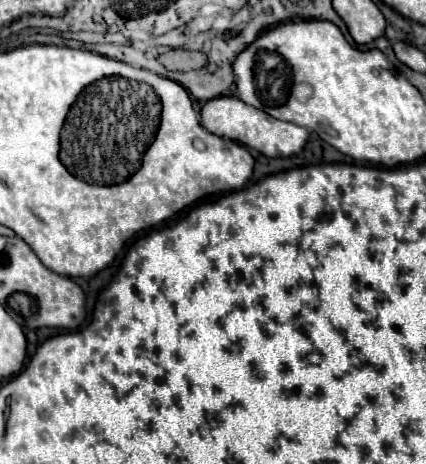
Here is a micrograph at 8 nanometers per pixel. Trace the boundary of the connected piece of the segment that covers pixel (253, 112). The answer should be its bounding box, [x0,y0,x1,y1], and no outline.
[201,96,309,158]

